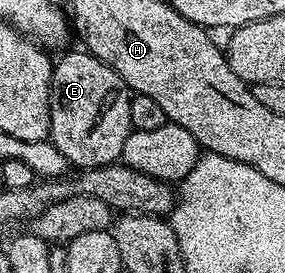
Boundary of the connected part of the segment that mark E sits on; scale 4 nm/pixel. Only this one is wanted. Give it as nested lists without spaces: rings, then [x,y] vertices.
[[[79,51],[61,54],[54,61],[54,74],[50,84],[49,140],[66,157],[71,166],[79,170],[95,169],[115,164],[124,151],[124,143],[132,131],[128,107],[132,90],[112,67],[108,67],[92,54]]]

